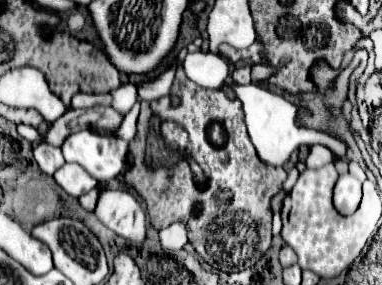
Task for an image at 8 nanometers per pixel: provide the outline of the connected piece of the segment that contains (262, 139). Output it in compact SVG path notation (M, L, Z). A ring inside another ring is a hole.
M231 84L231 90L235 92L237 100L243 104L243 114L245 114L245 126L249 132L249 138L257 150L257 156L261 162L273 166L273 168L285 168L291 160L291 154L301 148L301 146L313 146L313 144L325 144L327 146L327 136L317 132L317 130L301 130L295 124L295 114L297 108L293 102L283 98L281 94L275 94L267 88L261 86L241 86L241 84Z

